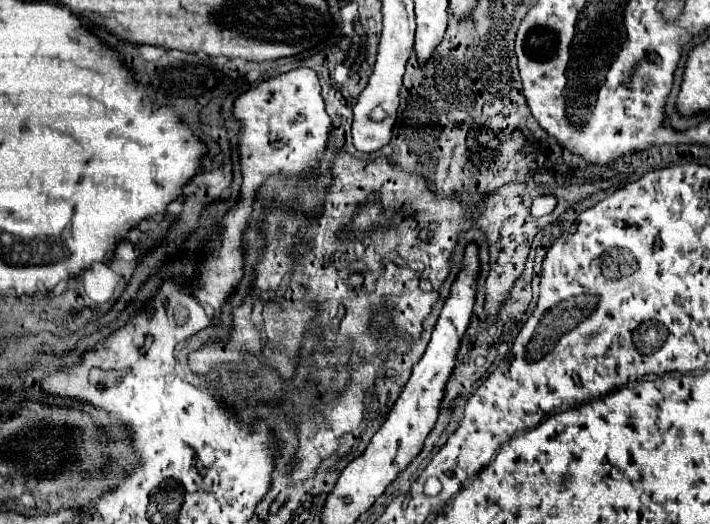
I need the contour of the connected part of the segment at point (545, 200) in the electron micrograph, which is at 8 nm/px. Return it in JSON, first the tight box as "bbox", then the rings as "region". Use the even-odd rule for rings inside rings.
{"bbox":[531,195,557,217],"region":[[[541,195],[537,197],[532,203],[531,214],[534,217],[541,217],[551,213],[557,204],[557,199],[551,195]],[[549,207],[549,209],[547,209]]]}

